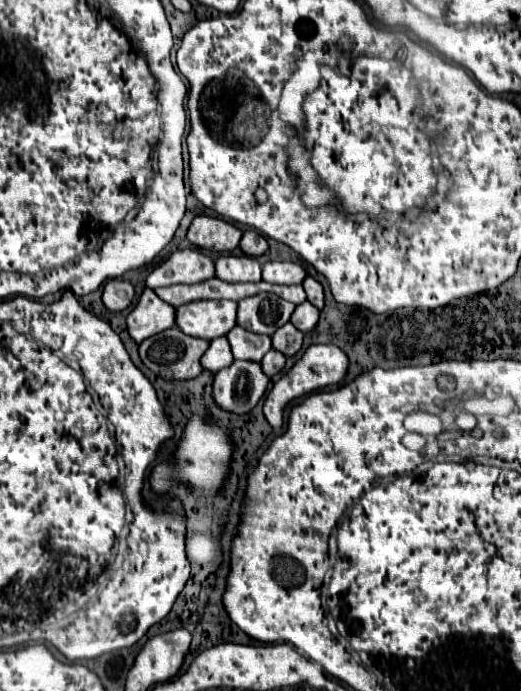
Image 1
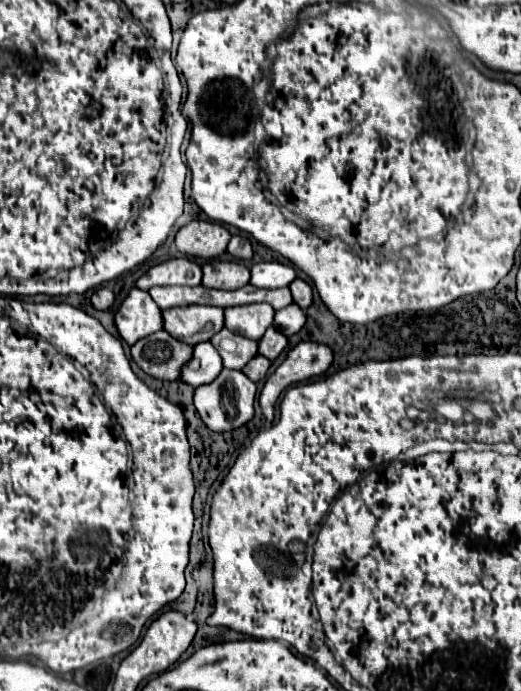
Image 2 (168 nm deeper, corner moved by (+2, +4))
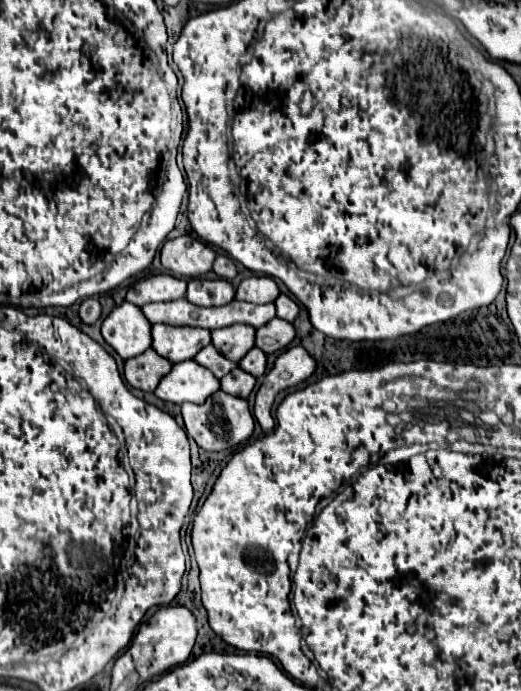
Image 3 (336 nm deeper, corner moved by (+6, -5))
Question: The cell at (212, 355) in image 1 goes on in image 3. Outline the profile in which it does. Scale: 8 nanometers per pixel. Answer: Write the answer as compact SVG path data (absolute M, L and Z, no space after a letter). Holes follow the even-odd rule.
M184 360L174 364L172 372L162 378L154 394L160 400L174 404L202 404L202 400L206 400L206 396L214 394L218 388L220 380L210 370L196 364L196 360Z

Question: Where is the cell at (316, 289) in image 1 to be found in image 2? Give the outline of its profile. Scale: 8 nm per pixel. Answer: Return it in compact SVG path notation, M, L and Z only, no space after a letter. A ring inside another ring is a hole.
M294 279L294 283L290 283L288 289L294 295L294 303L298 307L302 307L302 309L308 309L310 307L310 303L312 303L312 287L306 281Z

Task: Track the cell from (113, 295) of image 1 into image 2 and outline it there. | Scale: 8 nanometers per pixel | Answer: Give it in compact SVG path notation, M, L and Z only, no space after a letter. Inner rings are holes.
M102 287L102 289L94 291L94 295L92 295L92 305L94 305L94 309L108 309L112 303L114 303L114 293L112 293L112 289Z

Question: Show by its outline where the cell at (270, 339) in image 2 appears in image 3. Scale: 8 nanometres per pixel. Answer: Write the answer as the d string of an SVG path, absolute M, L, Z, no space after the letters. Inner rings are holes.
M252 348L242 360L240 360L240 368L250 372L252 376L262 376L266 372L266 354L258 348Z

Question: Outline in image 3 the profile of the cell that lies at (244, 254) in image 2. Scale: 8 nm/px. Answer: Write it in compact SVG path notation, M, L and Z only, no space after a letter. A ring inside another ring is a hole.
M220 254L220 256L216 258L216 262L214 262L214 272L216 272L220 278L232 280L232 278L236 276L236 266L234 266L234 262L232 262L228 256Z

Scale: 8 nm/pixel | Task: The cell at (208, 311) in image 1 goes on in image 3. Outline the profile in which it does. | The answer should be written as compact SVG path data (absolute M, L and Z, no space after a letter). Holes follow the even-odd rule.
M152 326L152 348L172 360L172 364L190 360L204 346L210 344L210 330L194 326Z

